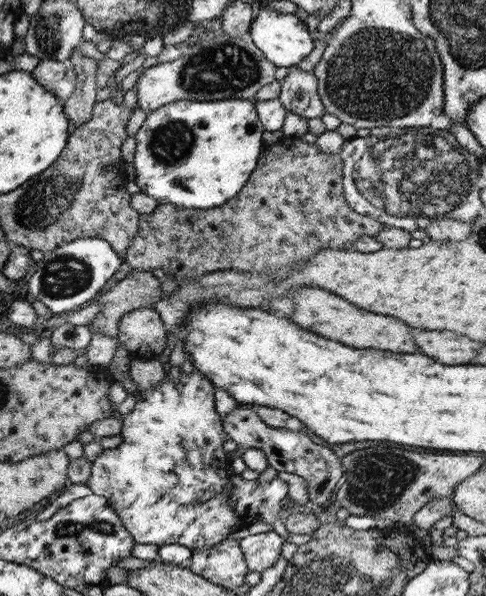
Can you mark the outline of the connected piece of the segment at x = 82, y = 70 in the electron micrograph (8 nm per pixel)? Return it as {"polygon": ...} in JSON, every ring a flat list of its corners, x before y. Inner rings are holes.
{"polygon":[[76,49,70,53,68,62,75,70,76,86,70,93,68,99,63,100,63,111,68,123,75,127,87,121,91,116,92,107,95,105,96,84,94,72,96,72,96,61,86,57]]}

